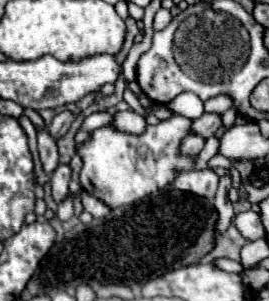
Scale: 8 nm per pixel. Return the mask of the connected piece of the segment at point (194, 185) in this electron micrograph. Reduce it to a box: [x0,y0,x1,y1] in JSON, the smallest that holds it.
[173,170,219,198]

